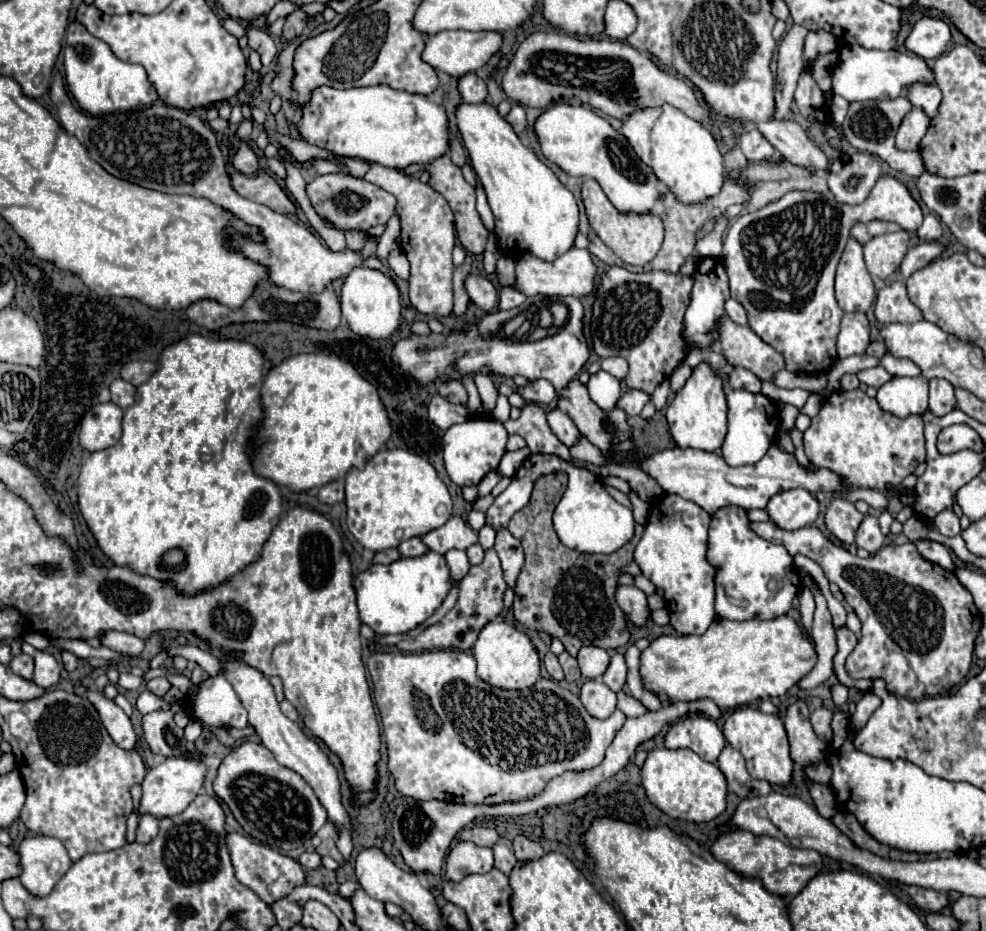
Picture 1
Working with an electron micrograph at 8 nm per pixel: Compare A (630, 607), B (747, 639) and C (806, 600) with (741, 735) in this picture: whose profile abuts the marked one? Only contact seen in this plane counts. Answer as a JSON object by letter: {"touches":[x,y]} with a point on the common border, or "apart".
{"A":"apart","B":{"touches":[741,706]},"C":"apart"}

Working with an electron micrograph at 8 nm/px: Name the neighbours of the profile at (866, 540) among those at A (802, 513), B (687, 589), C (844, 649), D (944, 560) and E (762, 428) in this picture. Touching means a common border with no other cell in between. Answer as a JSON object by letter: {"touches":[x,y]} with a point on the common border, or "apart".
{"A":"apart","B":"apart","C":"apart","D":"apart","E":"apart"}

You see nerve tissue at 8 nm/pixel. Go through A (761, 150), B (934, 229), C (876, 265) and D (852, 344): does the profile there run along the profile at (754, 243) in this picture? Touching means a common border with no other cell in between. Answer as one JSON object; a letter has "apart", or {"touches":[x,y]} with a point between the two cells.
{"A":"apart","B":{"touches":[920,225]},"C":{"touches":[907,230]},"D":{"touches":[836,336]}}

